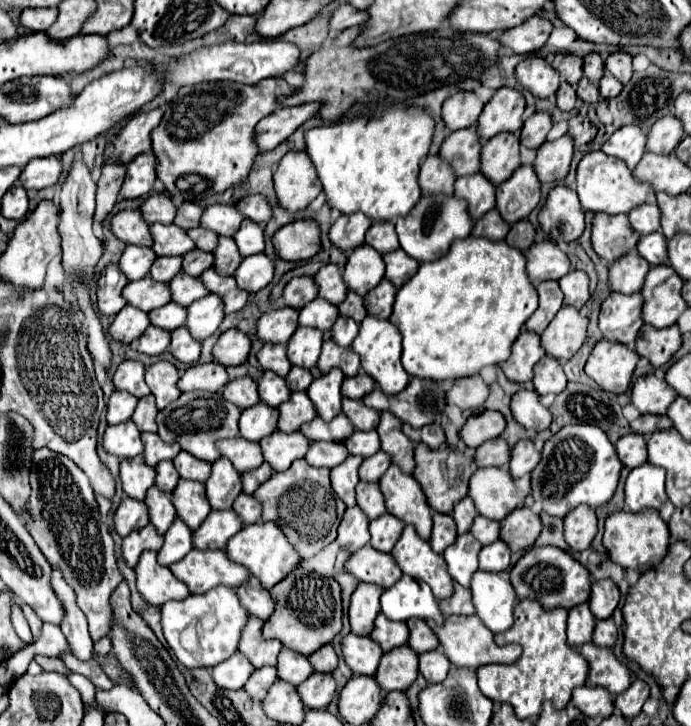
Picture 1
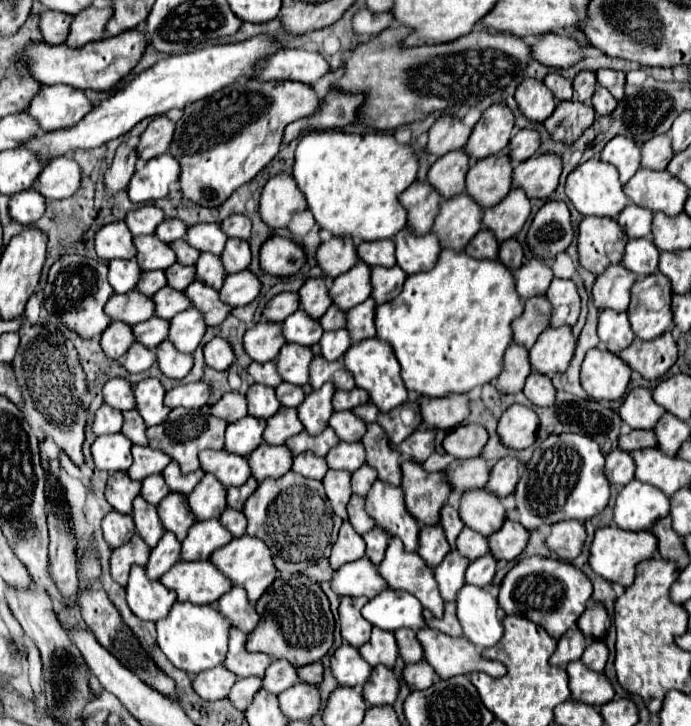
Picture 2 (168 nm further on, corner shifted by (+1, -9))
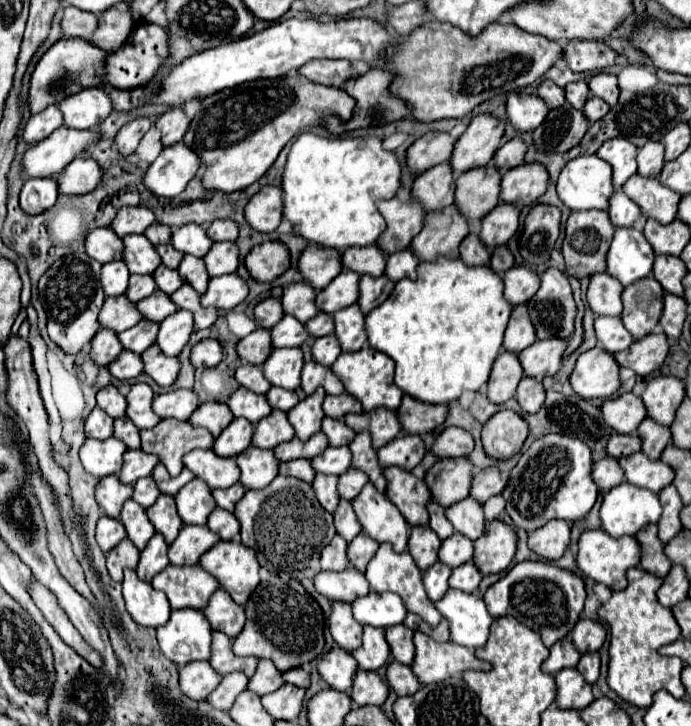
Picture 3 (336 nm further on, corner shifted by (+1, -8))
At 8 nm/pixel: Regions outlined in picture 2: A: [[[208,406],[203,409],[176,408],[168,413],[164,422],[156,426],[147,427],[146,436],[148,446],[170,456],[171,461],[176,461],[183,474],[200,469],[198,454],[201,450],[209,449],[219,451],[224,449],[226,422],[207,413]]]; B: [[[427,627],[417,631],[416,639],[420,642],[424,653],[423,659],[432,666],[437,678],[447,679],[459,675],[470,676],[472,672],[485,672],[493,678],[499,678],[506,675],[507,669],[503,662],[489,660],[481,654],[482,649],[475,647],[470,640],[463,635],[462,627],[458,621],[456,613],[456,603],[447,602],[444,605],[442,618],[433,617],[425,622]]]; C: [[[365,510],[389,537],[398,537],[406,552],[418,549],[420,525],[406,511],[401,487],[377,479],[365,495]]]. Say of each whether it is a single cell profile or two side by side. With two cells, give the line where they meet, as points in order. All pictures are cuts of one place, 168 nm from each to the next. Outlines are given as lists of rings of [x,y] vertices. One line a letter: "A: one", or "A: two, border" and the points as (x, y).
A: one
B: two, border (427, 627), (432, 627), (450, 636), (463, 635)
C: one

